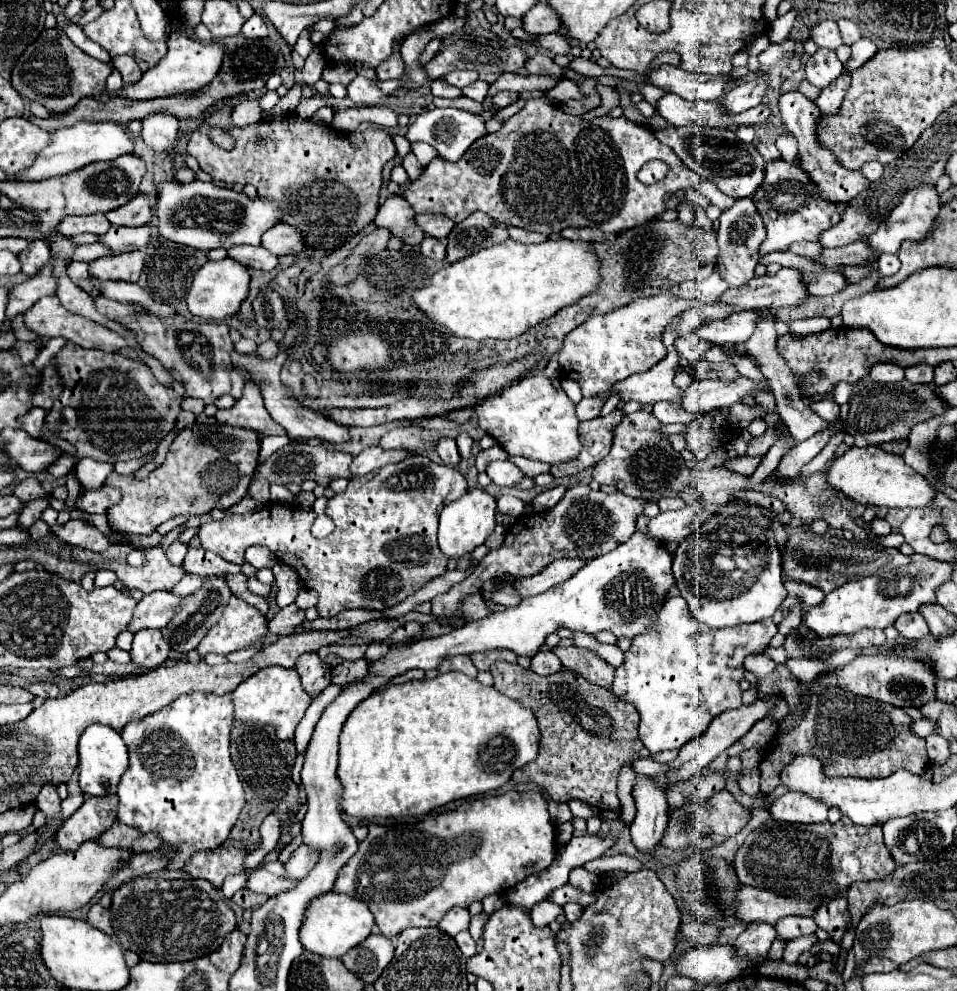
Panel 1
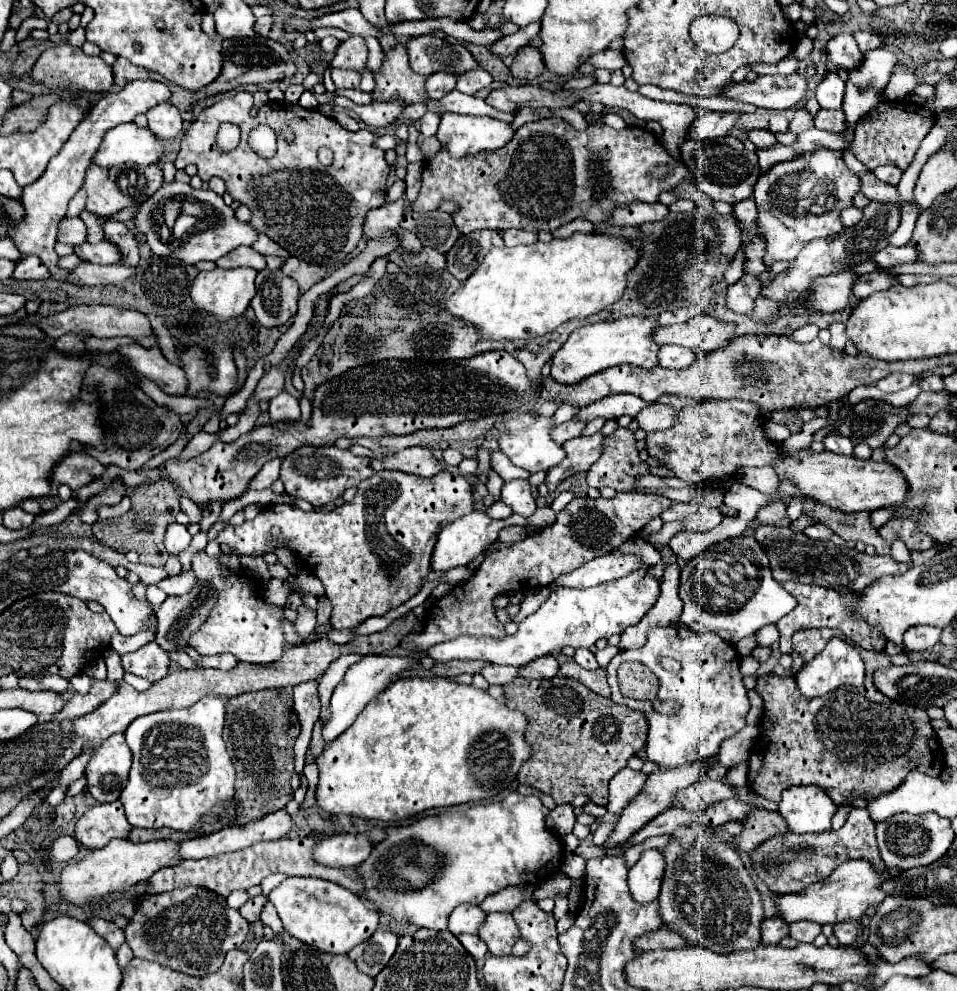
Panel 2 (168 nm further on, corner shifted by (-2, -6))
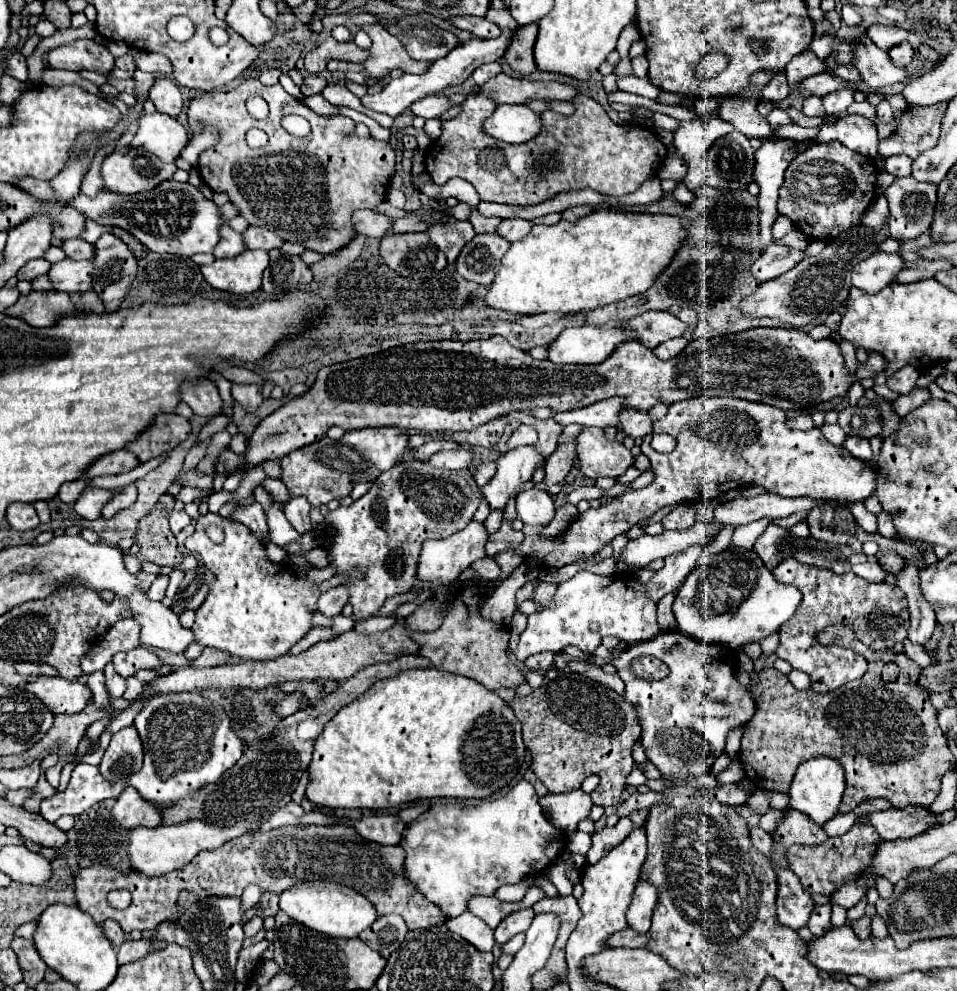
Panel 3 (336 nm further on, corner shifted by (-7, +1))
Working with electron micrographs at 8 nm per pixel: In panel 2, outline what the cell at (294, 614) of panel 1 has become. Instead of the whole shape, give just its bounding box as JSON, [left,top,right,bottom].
[295,606,317,636]

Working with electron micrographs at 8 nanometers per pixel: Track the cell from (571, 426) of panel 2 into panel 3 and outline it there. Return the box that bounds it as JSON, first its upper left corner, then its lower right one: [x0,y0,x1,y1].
[508,411,564,457]

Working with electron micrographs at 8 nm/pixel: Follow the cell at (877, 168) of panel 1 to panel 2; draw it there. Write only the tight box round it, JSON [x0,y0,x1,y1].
[873,166,903,186]

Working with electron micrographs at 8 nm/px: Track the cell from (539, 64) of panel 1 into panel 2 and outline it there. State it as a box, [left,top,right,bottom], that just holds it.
[509,44,543,80]

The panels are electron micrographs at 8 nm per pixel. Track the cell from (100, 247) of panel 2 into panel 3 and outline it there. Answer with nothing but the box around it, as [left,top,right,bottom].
[62,239,94,259]

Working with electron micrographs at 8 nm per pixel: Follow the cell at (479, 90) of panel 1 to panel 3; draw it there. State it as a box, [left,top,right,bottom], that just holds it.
[410,93,452,119]

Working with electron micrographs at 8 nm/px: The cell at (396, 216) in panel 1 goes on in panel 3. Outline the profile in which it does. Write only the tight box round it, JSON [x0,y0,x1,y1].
[354,209,392,239]

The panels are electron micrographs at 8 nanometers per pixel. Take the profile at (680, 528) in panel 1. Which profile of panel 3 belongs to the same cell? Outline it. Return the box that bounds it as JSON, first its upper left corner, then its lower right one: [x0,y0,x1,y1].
[714,493,814,525]

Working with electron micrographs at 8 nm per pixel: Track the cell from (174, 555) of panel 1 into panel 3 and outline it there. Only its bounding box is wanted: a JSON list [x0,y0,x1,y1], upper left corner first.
[170,511,192,535]

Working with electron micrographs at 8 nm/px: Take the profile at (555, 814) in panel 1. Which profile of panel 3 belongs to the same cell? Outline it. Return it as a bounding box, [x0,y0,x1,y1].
[540,789,592,833]

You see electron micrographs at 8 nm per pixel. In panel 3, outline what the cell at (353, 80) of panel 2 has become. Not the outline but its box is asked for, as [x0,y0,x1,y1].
[346,23,430,83]

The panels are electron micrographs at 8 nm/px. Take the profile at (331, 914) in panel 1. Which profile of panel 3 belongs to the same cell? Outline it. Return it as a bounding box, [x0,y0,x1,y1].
[280,881,378,937]

